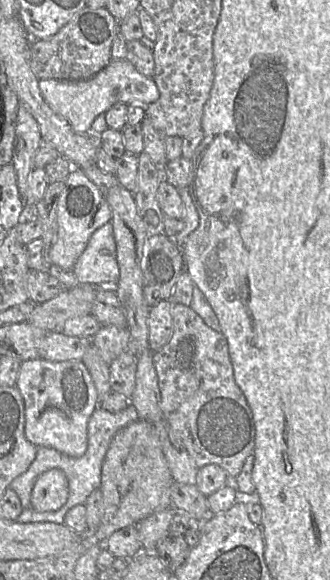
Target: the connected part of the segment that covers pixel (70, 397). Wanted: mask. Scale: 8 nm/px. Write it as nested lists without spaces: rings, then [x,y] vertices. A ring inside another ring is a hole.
[[[43,358],[21,363],[16,387],[25,407],[25,437],[36,447],[53,448],[79,458],[87,450],[88,421],[100,404],[92,377],[82,360],[52,362]]]

